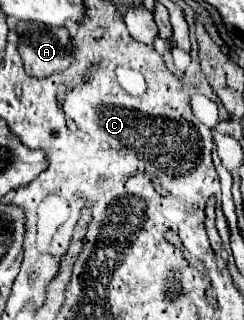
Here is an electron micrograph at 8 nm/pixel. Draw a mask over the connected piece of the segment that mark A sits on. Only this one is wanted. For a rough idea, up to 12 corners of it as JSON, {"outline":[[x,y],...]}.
{"outline":[[18,21],[18,51],[32,77],[70,67],[64,27]]}

